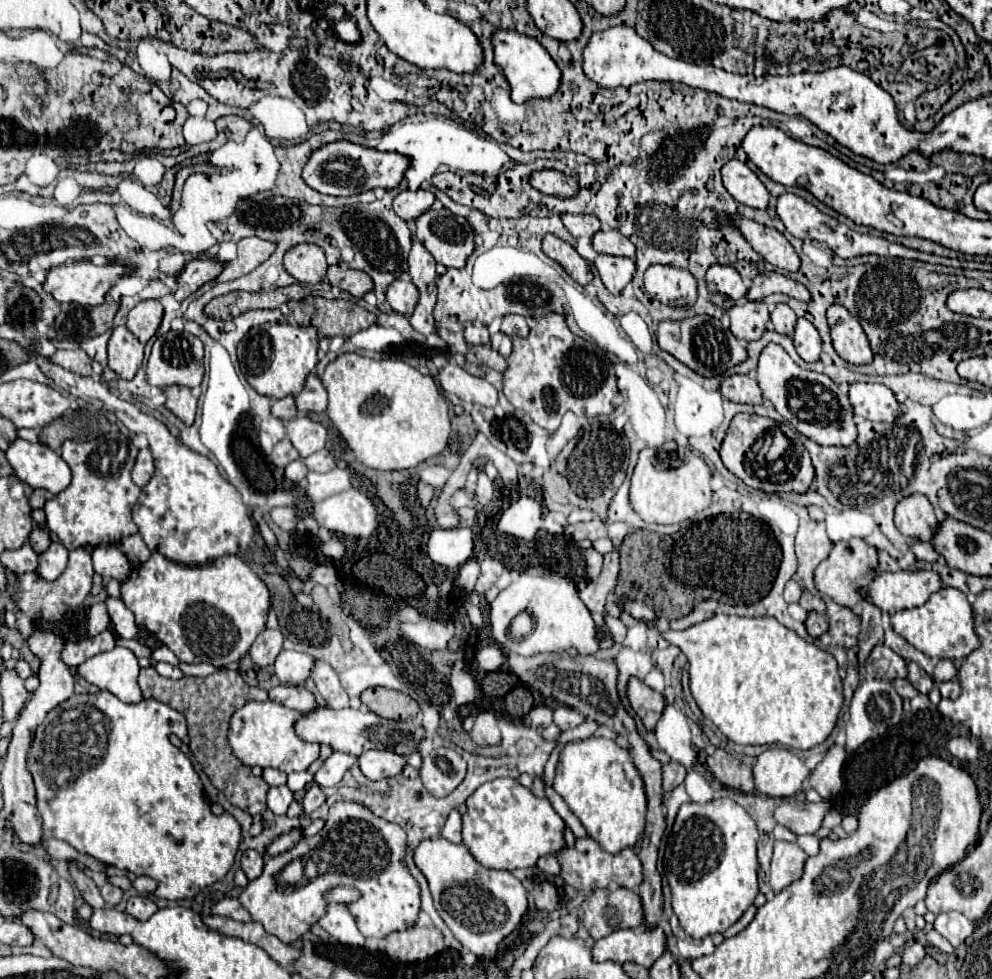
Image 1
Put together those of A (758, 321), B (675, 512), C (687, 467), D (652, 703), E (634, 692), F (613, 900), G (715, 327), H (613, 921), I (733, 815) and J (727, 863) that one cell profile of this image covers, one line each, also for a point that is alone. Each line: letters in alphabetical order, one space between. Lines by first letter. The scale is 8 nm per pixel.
A
B C
D E
F H
G
I J

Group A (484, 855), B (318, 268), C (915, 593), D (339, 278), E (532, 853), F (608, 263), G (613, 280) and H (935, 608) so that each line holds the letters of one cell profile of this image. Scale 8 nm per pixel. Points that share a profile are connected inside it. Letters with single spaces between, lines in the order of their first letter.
A E
B
C
D
F G
H

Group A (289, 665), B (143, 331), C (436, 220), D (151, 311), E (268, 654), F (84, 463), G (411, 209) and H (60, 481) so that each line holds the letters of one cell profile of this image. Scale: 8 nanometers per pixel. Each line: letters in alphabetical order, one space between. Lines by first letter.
A
B D
C
E
F
G
H

